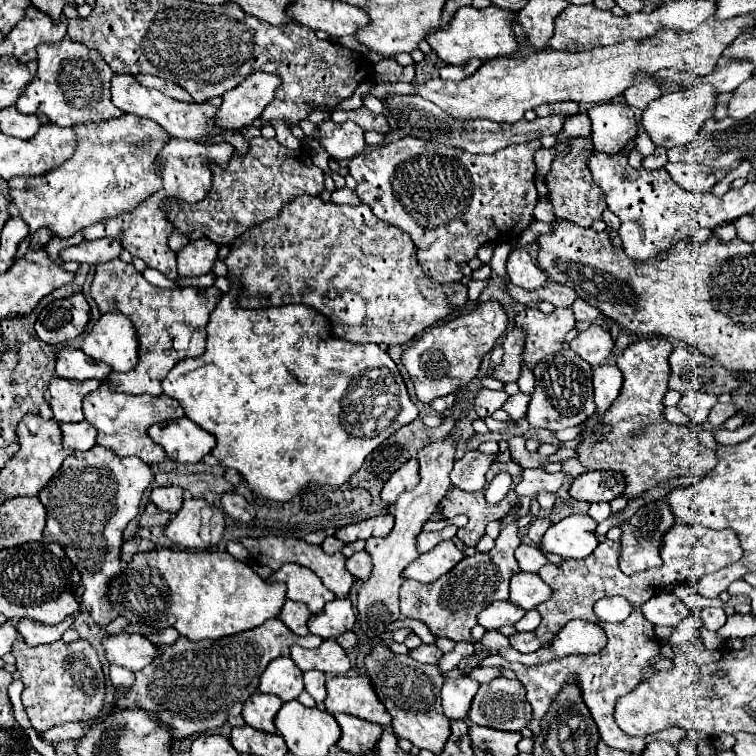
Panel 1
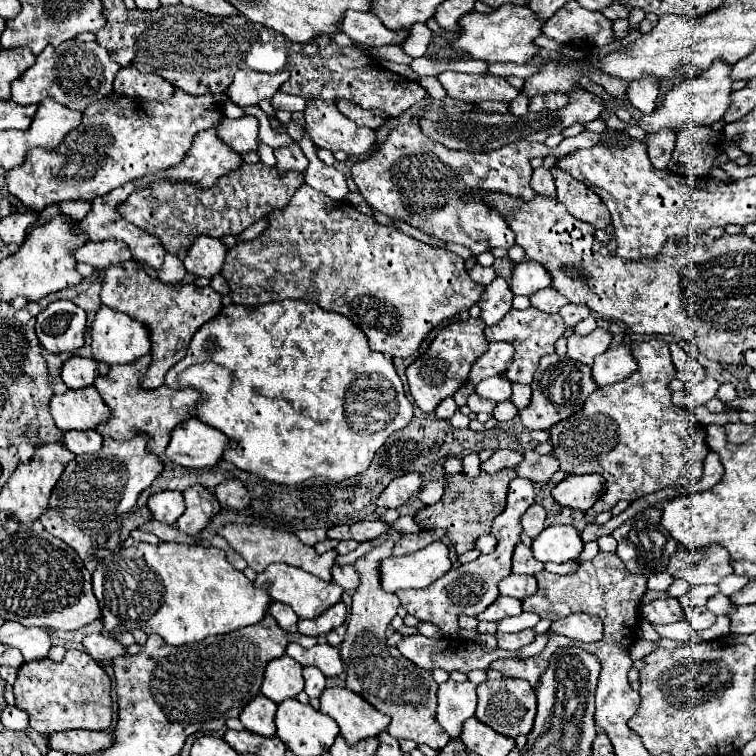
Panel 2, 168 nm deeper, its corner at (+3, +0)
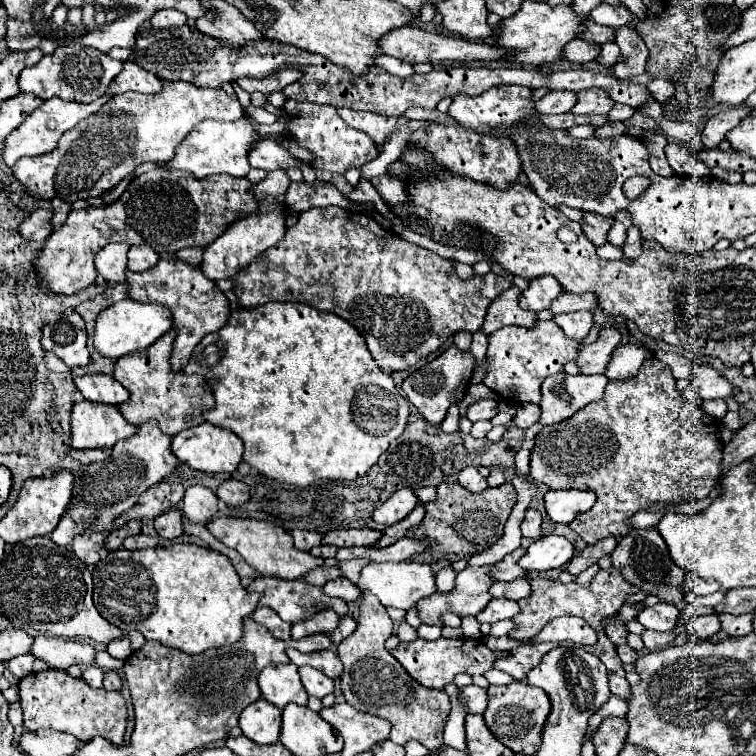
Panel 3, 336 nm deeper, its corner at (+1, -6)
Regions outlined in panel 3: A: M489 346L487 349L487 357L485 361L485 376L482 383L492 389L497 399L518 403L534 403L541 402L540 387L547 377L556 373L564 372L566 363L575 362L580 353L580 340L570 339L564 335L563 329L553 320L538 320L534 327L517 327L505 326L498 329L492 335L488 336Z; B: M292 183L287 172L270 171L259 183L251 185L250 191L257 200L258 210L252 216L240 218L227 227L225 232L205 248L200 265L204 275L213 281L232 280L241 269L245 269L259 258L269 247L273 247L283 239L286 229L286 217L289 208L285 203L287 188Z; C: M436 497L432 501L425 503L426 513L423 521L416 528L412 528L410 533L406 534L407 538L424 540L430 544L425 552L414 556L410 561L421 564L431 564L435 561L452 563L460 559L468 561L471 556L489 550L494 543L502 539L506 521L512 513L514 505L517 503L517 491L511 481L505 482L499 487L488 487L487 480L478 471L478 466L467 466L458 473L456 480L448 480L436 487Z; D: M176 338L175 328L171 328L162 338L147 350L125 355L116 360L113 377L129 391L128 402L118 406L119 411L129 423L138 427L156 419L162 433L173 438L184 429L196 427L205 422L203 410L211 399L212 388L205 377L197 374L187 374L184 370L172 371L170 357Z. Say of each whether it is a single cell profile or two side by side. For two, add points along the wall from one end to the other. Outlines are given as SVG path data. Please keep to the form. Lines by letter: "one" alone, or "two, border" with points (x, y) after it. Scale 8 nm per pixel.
A: one
B: one
C: two, border (456, 479), (471, 491), (483, 490), (487, 485)
D: one

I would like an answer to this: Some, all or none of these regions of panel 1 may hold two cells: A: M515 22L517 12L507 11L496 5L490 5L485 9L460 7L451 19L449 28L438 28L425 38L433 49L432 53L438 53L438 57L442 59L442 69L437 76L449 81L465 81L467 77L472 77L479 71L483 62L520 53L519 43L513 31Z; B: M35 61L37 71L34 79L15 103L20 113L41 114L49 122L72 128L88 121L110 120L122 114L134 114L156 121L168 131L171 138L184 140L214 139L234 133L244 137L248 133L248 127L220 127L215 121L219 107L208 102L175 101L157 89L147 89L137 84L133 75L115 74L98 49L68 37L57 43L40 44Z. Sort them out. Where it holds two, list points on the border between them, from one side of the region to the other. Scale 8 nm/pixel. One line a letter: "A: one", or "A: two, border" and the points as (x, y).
A: two, border (482, 62), (475, 57), (463, 64), (445, 63), (442, 65)
B: two, border (115, 74), (110, 82), (111, 101), (123, 113)

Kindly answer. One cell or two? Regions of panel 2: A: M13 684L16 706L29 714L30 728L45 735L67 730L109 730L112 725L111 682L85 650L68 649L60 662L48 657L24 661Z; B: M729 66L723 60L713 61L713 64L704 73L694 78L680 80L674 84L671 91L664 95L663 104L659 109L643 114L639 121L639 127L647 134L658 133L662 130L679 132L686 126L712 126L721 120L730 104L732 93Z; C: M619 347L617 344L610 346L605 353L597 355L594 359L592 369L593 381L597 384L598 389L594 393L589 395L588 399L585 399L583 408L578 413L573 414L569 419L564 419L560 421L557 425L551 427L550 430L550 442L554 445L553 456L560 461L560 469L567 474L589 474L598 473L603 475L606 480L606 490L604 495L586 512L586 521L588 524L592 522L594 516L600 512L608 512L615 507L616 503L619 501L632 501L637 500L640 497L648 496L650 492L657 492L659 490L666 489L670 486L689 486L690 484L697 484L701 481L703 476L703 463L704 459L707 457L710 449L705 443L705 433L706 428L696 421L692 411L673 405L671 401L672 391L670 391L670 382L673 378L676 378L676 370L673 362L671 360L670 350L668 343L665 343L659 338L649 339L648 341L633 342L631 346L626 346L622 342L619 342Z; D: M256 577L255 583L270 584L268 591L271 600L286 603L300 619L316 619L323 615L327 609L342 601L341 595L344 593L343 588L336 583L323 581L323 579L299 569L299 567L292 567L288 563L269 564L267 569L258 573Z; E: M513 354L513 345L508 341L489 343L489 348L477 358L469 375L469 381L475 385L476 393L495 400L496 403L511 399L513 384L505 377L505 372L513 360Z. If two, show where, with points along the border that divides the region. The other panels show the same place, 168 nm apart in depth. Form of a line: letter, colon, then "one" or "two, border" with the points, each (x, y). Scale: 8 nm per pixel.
A: one
B: one
C: two, border (630, 347), (631, 355), (637, 366), (633, 372), (620, 381), (598, 388)
D: one
E: two, border (504, 375), (497, 374), (483, 378), (475, 386)

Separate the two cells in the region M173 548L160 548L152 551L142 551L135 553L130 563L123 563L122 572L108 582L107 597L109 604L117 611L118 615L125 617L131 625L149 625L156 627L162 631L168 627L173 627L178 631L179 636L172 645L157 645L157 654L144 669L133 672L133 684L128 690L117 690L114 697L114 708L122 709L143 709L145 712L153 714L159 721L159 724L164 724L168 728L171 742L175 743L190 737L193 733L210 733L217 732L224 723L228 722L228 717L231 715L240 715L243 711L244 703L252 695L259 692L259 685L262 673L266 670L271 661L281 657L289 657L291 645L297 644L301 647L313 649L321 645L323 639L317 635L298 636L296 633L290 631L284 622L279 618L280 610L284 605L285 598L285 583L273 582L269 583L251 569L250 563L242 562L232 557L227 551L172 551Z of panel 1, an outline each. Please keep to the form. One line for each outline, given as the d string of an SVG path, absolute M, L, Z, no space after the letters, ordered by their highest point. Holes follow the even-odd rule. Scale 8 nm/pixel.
M158 547L152 551L135 553L130 563L123 563L122 572L108 582L107 597L109 604L117 611L118 615L122 615L122 617L130 621L130 623L132 623L131 625L136 625L137 623L140 625L149 625L150 627L156 627L160 631L168 627L173 627L178 631L179 635L188 638L189 641L196 642L201 640L221 639L222 637L230 636L235 633L241 633L241 631L247 629L254 629L254 627L265 623L266 620L280 616L280 610L282 610L284 601L286 601L285 583L269 583L261 579L261 577L258 577L253 569L251 569L250 563L239 561L235 557L232 557L227 551L220 552L214 549L212 549L212 551L172 551L172 549L173 548Z
M279 617L268 619L254 629L247 629L221 639L194 642L184 636L179 636L172 645L157 645L157 654L151 663L144 669L133 672L132 686L128 690L117 690L114 708L143 709L153 714L159 724L164 724L165 728L168 728L172 743L184 740L193 733L217 732L224 723L228 722L228 717L240 715L244 703L259 692L261 675L271 661L289 657L293 644L313 649L320 646L322 641L323 639L317 635L296 635L284 625Z

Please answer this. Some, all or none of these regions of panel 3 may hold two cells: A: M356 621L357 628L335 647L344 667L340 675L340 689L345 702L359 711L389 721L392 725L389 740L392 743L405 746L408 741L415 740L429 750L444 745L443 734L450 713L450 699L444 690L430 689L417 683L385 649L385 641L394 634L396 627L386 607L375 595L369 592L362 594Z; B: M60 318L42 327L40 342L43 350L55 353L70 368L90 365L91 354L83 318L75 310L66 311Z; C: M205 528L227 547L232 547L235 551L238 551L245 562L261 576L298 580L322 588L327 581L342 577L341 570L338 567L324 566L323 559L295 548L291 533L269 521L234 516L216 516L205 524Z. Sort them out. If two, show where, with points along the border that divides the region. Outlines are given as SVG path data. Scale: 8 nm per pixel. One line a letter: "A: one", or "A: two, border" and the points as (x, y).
A: one
B: one
C: two, border (323, 566), (319, 565), (312, 568), (298, 580)

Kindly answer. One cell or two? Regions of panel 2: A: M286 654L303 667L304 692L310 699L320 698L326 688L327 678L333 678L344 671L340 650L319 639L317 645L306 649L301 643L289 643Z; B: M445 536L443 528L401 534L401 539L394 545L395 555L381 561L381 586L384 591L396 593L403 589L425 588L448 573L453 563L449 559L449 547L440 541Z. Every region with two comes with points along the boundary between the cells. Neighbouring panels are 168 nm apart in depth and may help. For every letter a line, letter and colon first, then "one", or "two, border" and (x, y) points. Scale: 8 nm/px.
A: two, border (303, 667), (315, 666), (326, 678)
B: two, border (439, 540), (437, 539), (408, 554), (395, 555)

